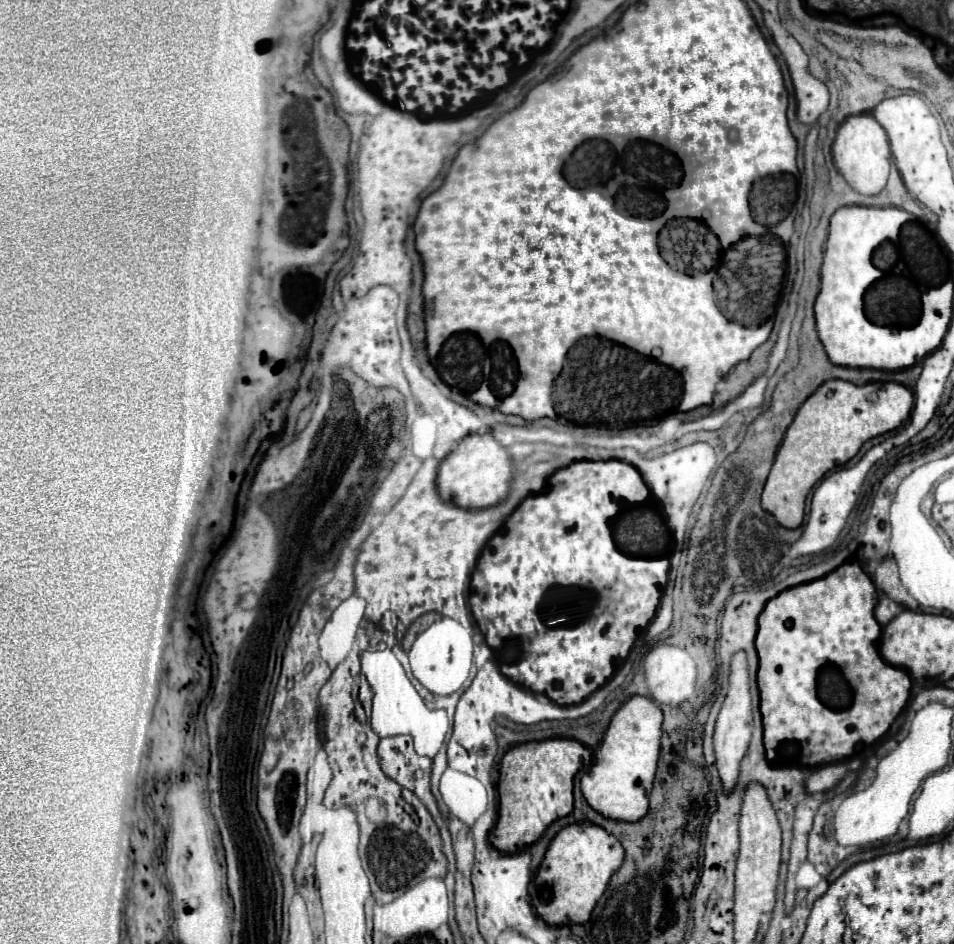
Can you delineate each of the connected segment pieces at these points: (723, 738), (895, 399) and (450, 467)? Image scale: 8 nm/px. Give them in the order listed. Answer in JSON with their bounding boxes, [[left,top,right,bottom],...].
[[714,651,752,791],[762,379,914,529],[438,433,512,509]]

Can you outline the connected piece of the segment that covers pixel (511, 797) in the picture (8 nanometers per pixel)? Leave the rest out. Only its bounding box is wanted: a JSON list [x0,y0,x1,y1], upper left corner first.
[490,739,592,853]

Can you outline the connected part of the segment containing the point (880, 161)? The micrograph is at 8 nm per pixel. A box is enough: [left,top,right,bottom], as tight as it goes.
[832,115,890,195]

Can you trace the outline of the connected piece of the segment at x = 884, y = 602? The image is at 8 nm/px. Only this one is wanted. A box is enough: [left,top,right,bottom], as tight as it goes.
[874,595,900,627]

